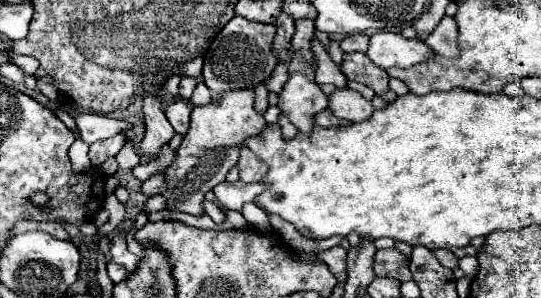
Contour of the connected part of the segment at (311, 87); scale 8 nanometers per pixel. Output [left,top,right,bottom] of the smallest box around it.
[280,72,328,132]

